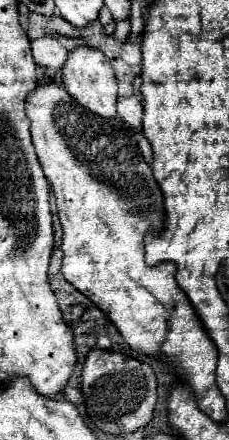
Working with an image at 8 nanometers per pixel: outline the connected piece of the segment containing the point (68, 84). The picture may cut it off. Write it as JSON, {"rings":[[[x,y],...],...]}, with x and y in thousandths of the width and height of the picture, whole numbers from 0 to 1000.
{"rings":[[[336,107],[301,120],[293,143],[266,161],[266,184],[293,202],[293,211],[362,239],[380,252],[432,261],[432,266],[502,266],[502,234],[511,234],[511,184],[485,157],[485,143],[450,120],[389,107]]]}

